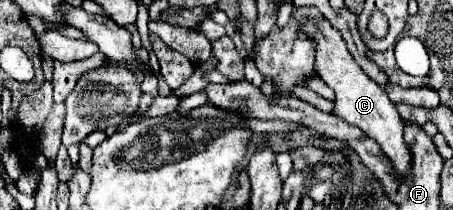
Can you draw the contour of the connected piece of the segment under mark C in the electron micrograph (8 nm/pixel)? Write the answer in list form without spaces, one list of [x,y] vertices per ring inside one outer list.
[[[299,18],[299,34],[311,38],[315,42],[315,72],[317,76],[335,92],[335,108],[333,114],[341,120],[345,120],[351,126],[361,128],[369,138],[377,140],[383,148],[383,152],[393,160],[393,168],[399,176],[405,176],[409,172],[409,148],[403,144],[403,118],[399,116],[395,104],[389,100],[389,96],[373,82],[361,66],[353,60],[349,54],[345,40],[341,38],[341,32],[331,26],[327,18],[311,20],[311,18]]]

